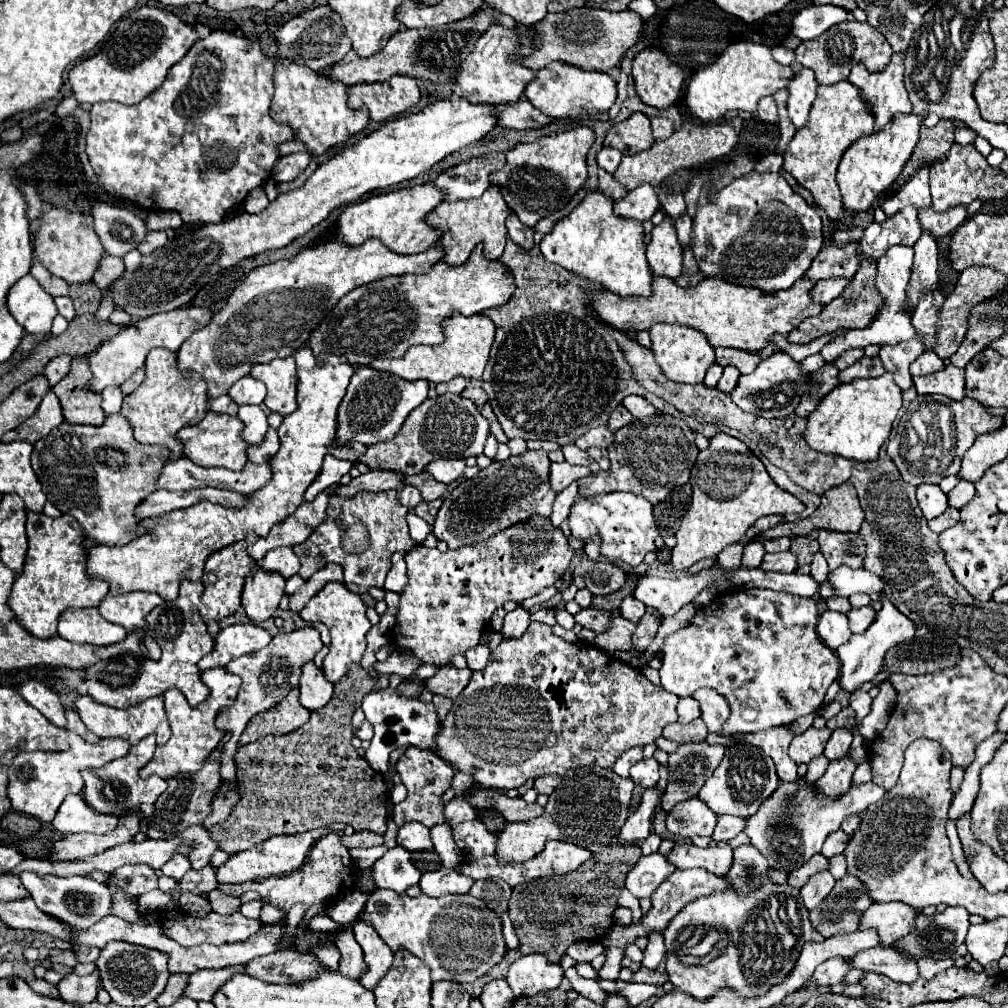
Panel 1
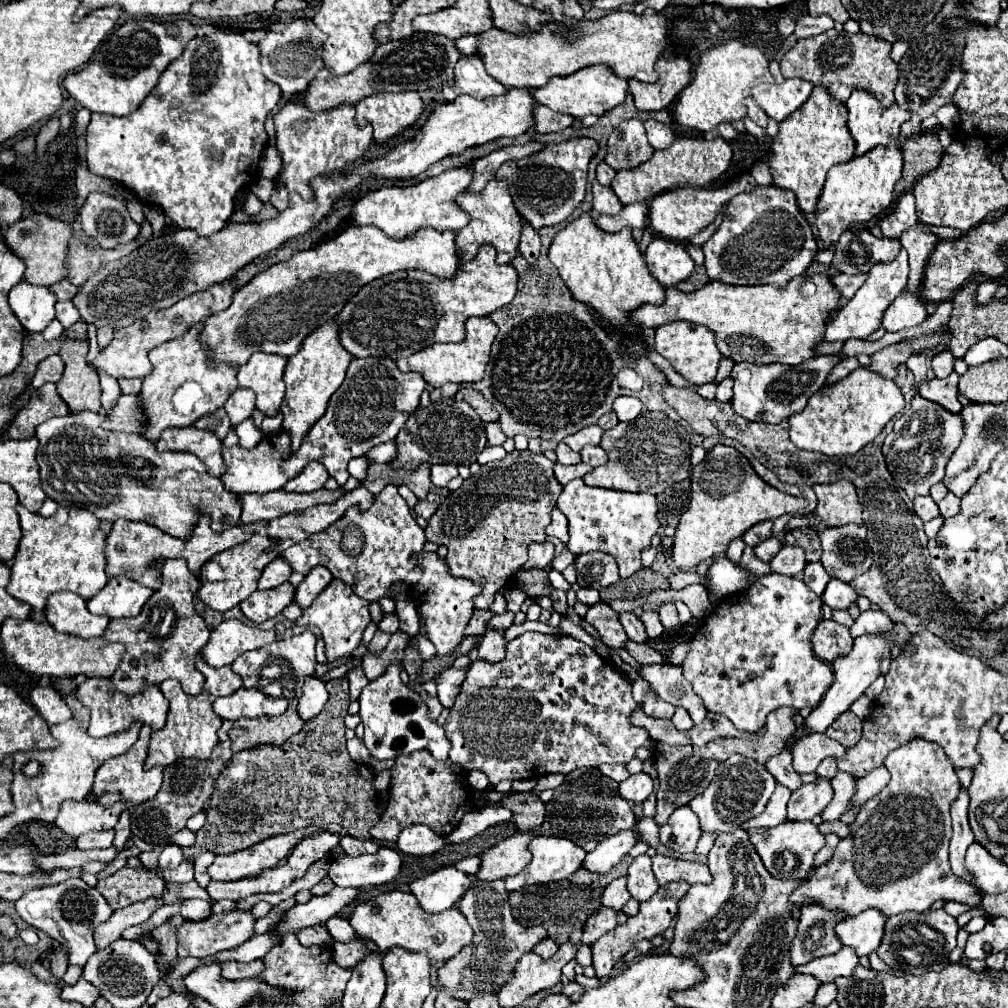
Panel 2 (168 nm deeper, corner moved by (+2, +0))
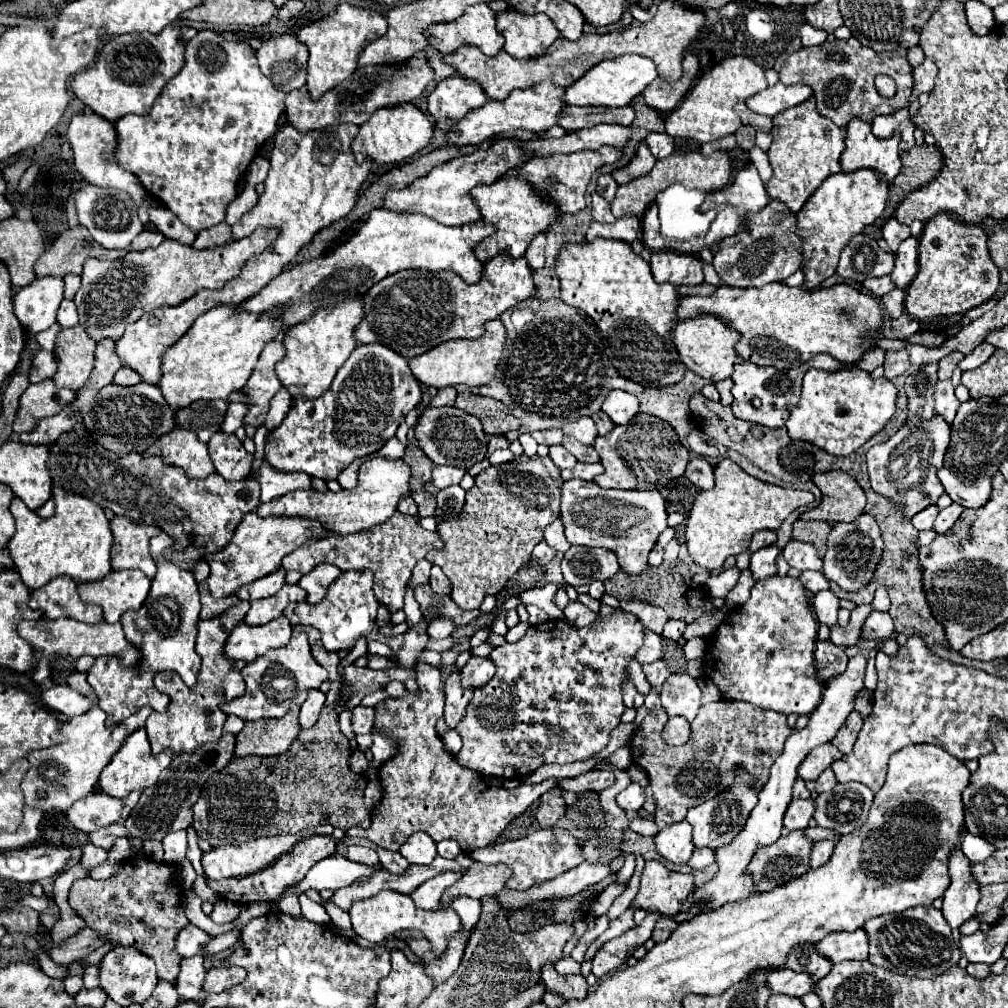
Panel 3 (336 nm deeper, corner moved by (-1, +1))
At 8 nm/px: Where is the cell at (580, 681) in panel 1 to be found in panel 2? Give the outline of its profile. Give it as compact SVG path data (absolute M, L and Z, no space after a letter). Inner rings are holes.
M524 632L518 638L510 640L508 650L506 650L506 658L500 660L500 664L488 664L486 660L474 660L468 670L466 670L466 680L462 684L460 696L456 698L456 704L450 708L450 716L446 718L444 730L448 740L452 742L452 750L450 750L450 760L468 768L468 770L480 770L488 776L490 784L496 786L500 780L526 780L526 778L540 778L544 774L550 772L558 772L558 774L568 774L576 768L582 766L600 766L604 762L608 764L626 764L634 758L636 750L640 746L644 746L644 742L648 740L648 730L634 726L632 724L632 712L636 712L640 708L638 702L634 702L632 698L632 682L630 678L626 678L620 670L614 670L610 662L606 662L606 658L598 656L594 650L590 650L590 646L586 646L584 642L570 638L570 636L556 636L556 634L540 634L540 632Z

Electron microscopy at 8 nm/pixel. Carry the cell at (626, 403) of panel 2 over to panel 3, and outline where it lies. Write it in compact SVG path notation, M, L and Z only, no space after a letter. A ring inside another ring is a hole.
M613 389L603 401L603 411L611 417L615 425L625 425L639 411L639 401L625 391Z

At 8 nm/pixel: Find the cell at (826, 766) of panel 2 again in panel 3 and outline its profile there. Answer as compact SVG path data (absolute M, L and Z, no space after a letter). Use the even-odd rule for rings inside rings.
M825 769L819 779L815 781L815 793L825 793L825 791L831 791L831 787L835 787L835 775L831 769Z

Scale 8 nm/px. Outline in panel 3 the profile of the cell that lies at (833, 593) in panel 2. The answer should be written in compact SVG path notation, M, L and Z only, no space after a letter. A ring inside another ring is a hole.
M829 589L827 591L819 591L811 599L811 611L813 611L815 619L819 621L819 625L833 627L837 623L839 599Z

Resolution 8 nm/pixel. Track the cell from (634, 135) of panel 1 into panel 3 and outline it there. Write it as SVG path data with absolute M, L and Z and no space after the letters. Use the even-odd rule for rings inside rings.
M641 143L639 149L637 149L637 155L631 159L631 163L629 163L627 167L619 169L619 171L613 171L613 179L615 179L619 185L623 185L623 183L629 183L631 179L643 177L643 175L647 175L647 173L653 169L655 161L657 161L657 159L651 155L649 147L647 147L645 143Z

